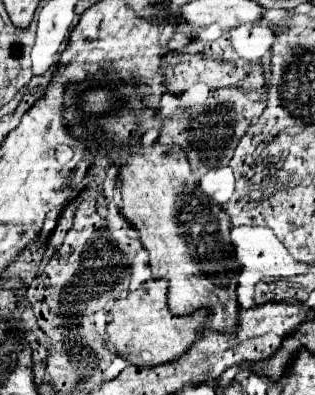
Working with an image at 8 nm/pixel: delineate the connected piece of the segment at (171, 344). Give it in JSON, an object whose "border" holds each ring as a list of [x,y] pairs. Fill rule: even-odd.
{"border":[[[147,280],[141,288],[129,292],[127,298],[115,300],[111,316],[113,320],[105,326],[105,336],[117,356],[135,366],[155,366],[179,358],[179,354],[197,340],[197,332],[205,322],[205,312],[195,312],[191,316],[173,316],[169,312],[165,280]]]}

